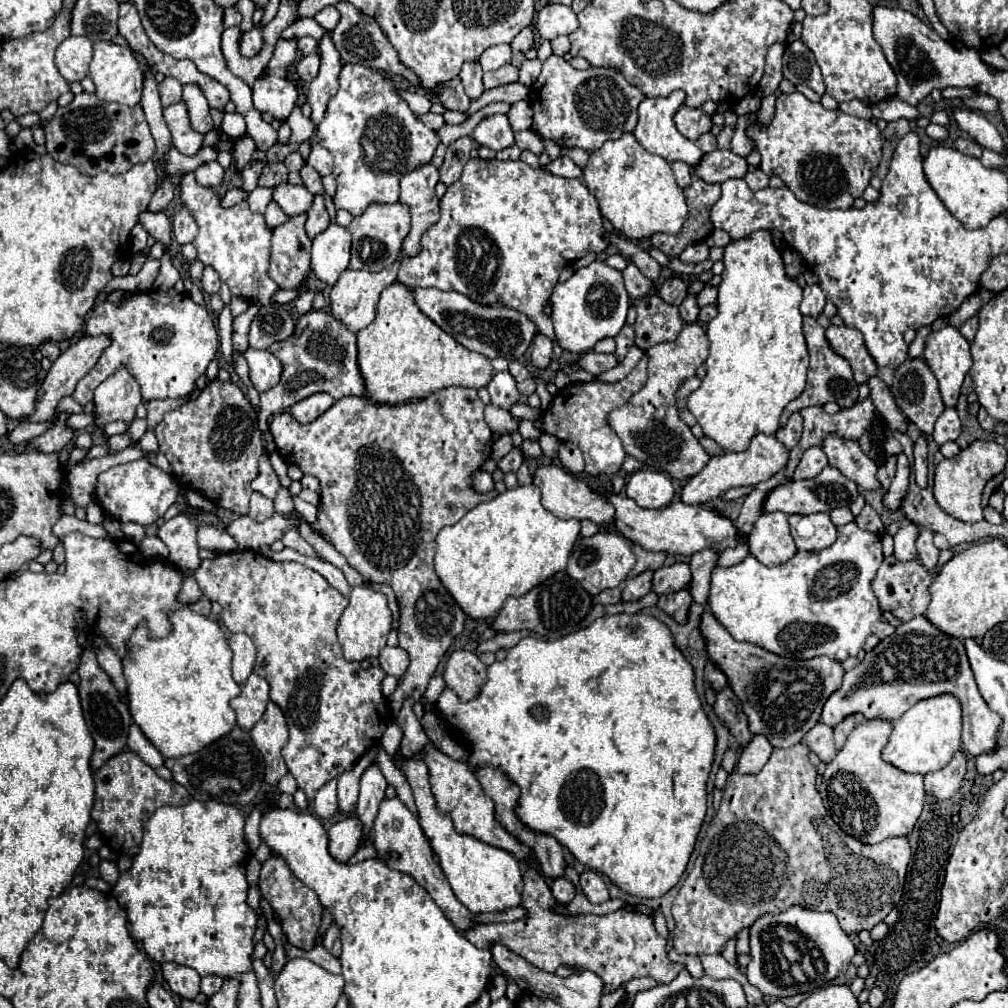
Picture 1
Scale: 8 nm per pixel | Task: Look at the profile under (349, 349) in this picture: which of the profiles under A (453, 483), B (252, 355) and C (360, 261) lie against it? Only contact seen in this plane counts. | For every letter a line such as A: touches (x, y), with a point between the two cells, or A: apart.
A: touches (350, 395)
B: touches (281, 371)
C: apart

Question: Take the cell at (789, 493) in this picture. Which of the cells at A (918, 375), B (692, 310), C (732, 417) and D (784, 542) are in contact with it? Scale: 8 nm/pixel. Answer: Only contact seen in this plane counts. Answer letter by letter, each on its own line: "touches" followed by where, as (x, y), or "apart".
A: apart
B: apart
C: apart
D: touches (776, 510)

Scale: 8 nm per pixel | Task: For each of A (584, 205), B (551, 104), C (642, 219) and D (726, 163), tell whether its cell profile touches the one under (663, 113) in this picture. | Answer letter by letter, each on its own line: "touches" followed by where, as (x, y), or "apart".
A: apart
B: touches (637, 114)
C: touches (647, 150)
D: touches (698, 162)

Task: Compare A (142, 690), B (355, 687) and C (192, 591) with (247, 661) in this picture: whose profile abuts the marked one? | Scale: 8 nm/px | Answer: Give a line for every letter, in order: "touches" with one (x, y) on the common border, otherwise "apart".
A: touches (231, 662)
B: touches (253, 644)
C: apart

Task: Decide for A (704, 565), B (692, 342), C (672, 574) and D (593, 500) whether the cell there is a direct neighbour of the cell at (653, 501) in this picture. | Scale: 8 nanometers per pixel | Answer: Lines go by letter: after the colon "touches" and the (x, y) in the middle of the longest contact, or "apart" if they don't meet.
A: apart
B: touches (661, 470)
C: apart
D: apart

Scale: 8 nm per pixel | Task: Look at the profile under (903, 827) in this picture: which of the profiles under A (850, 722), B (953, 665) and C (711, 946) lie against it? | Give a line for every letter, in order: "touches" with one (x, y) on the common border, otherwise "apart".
A: touches (850, 732)
B: touches (881, 718)
C: touches (846, 832)

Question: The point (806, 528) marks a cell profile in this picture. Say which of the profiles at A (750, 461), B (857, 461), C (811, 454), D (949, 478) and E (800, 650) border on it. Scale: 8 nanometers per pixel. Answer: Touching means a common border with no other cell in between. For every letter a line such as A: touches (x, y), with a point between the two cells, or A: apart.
A: apart
B: apart
C: apart
D: apart
E: touches (822, 548)

